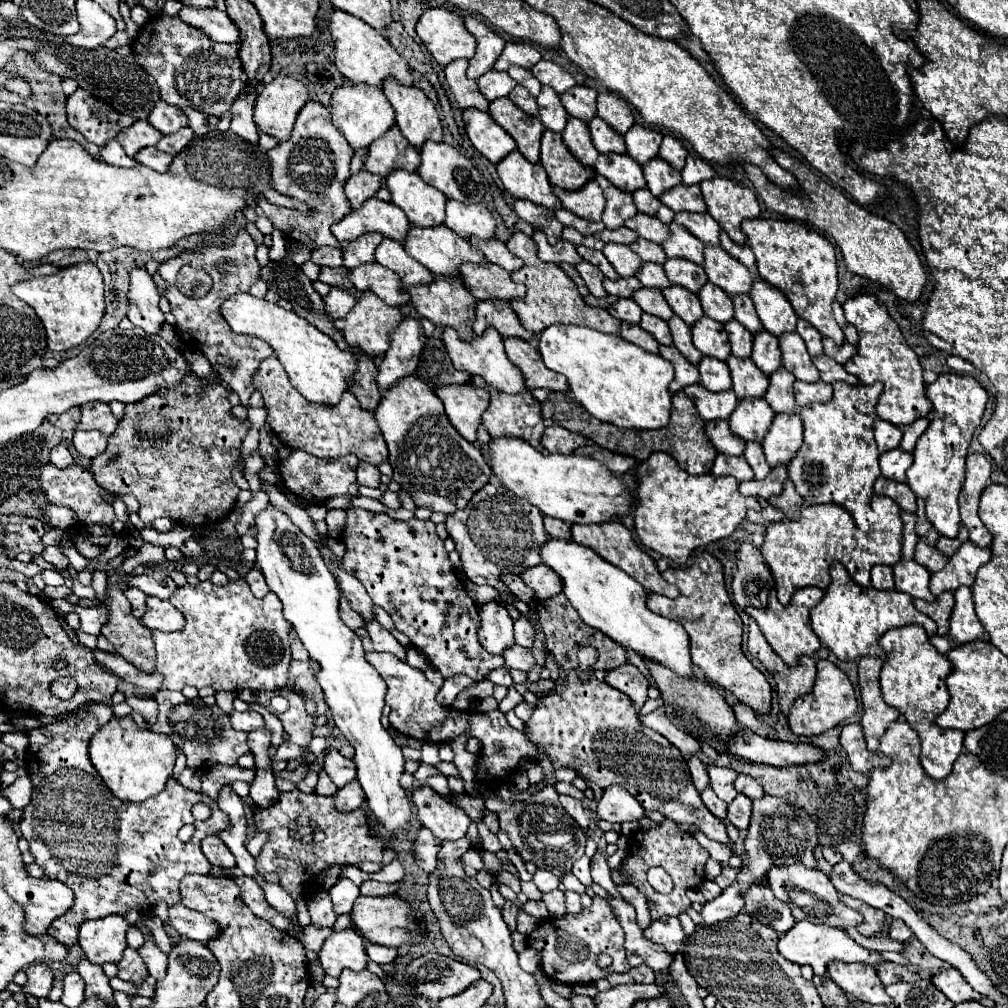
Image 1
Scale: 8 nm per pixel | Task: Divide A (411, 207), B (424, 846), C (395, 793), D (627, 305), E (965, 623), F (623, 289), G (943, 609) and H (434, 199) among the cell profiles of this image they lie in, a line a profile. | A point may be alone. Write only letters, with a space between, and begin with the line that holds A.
A H
B
C
D
E
F
G

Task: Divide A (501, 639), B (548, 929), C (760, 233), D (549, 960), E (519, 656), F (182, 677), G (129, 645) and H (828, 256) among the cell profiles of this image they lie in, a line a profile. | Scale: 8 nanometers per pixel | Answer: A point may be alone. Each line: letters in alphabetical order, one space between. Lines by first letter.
A
B D
C H
E
F
G

